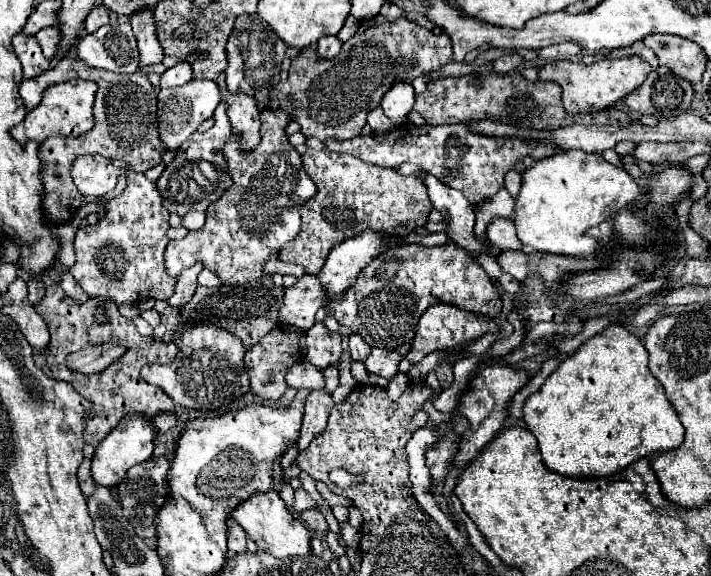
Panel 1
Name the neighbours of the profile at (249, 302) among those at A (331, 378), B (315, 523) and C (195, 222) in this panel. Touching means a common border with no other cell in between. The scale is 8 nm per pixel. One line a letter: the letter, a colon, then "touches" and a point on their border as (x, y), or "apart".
A: apart
B: apart
C: apart

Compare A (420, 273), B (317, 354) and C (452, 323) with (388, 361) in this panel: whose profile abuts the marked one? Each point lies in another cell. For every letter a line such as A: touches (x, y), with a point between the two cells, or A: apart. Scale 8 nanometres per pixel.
A: touches (391, 348)
B: apart
C: touches (409, 350)

